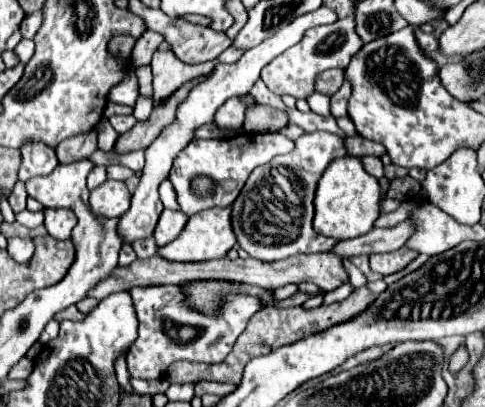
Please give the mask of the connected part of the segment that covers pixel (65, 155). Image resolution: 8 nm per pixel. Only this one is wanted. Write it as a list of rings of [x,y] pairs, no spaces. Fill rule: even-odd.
[[[88,131],[82,135],[76,135],[72,139],[64,139],[60,141],[60,145],[56,147],[56,155],[58,161],[68,165],[80,159],[88,159],[94,151],[98,149],[98,135],[96,131]]]

